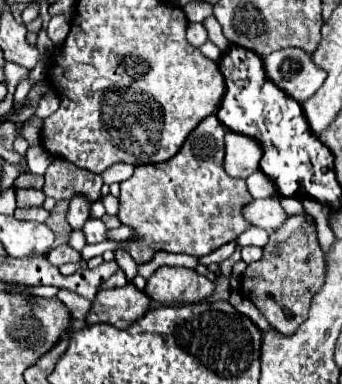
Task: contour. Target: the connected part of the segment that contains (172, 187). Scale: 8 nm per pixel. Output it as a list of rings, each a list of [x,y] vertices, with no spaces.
[[[210,114],[190,132],[176,156],[168,162],[136,166],[132,178],[120,182],[118,218],[136,230],[138,242],[126,250],[138,264],[150,260],[156,250],[204,256],[250,228],[242,218],[242,206],[252,200],[246,182],[230,178],[222,168],[224,134],[216,114]]]

